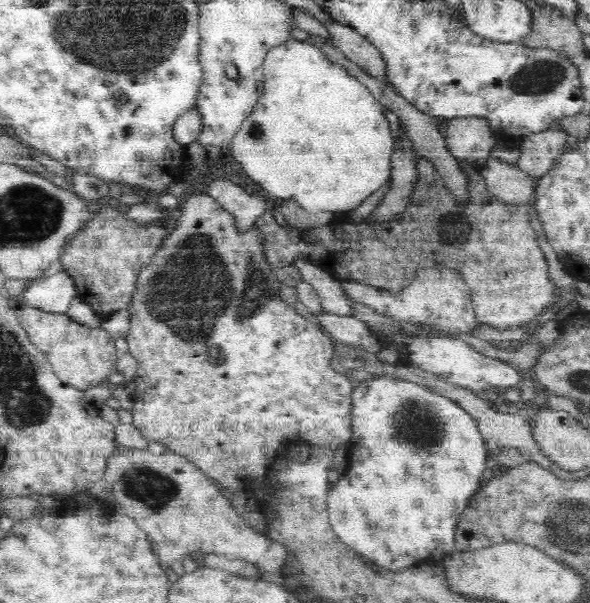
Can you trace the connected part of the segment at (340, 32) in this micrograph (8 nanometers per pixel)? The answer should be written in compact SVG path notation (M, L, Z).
M333 18L328 22L329 25L326 27L332 38L332 44L341 49L350 61L367 71L370 77L376 79L387 77L387 65L374 44L368 42L354 29L338 23Z

